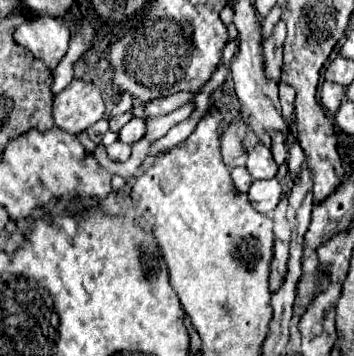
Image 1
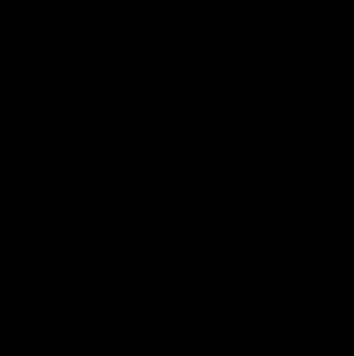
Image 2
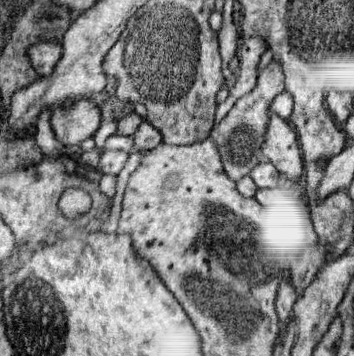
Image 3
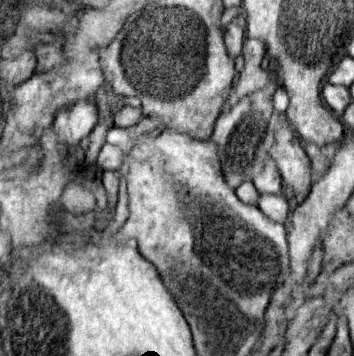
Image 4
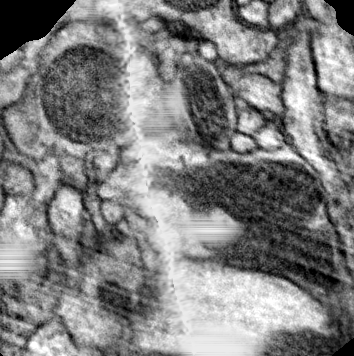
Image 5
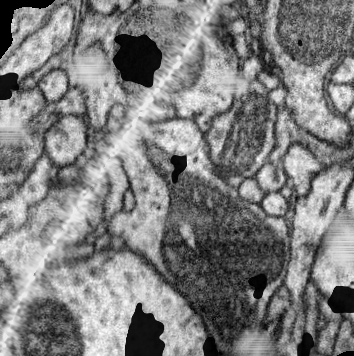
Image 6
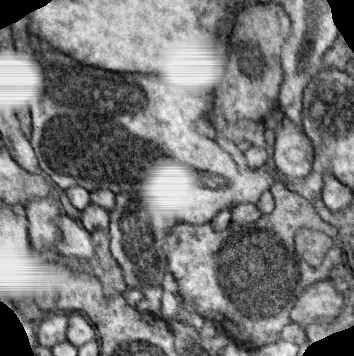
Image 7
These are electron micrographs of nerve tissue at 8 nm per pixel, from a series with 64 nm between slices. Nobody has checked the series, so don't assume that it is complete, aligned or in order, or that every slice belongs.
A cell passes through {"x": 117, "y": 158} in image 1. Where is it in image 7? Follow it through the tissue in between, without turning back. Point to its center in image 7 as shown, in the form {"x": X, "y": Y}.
{"x": 257, "y": 156}

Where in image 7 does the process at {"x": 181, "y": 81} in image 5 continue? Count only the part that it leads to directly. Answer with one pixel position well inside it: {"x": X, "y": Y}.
{"x": 138, "y": 226}

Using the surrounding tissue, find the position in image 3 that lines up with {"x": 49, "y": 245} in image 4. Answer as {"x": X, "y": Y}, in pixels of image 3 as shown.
{"x": 50, "y": 250}

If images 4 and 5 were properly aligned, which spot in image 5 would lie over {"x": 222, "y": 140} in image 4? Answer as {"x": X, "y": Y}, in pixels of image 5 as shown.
{"x": 184, "y": 115}

